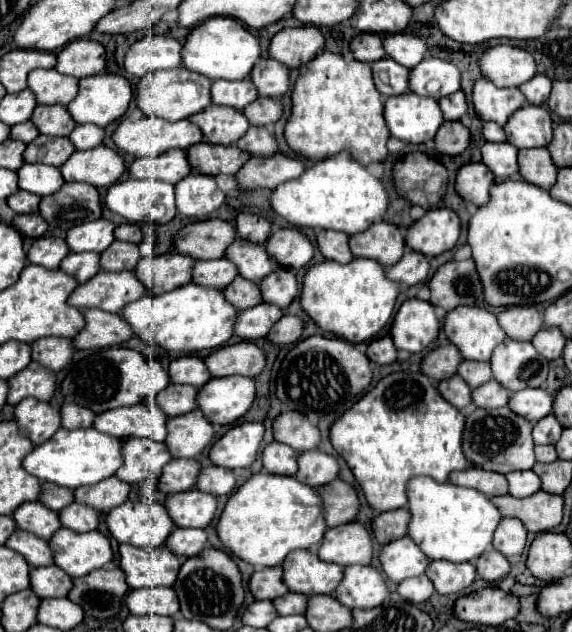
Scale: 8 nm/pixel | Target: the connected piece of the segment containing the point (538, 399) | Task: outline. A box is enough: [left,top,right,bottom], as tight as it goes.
[508,389,552,421]

